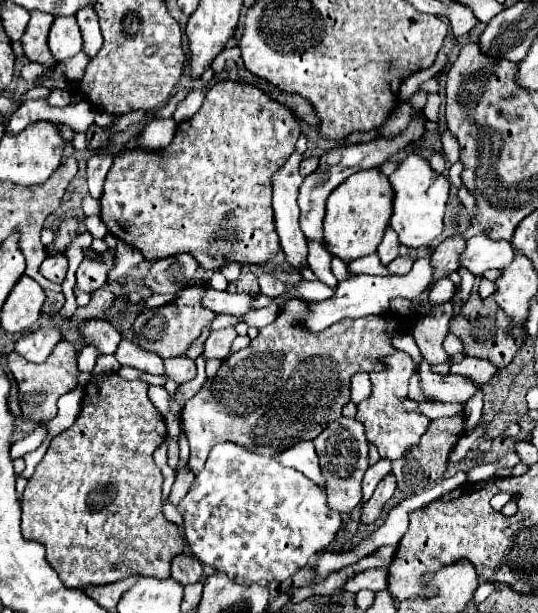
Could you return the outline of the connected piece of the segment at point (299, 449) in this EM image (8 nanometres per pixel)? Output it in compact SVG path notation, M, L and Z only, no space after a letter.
M313 442L295 444L293 448L287 448L285 452L281 452L277 460L281 462L281 466L293 468L293 470L305 474L305 476L307 476L311 482L315 482L317 486L325 488L325 478L323 478L323 474L321 474L321 468L319 468L319 460L317 460Z

